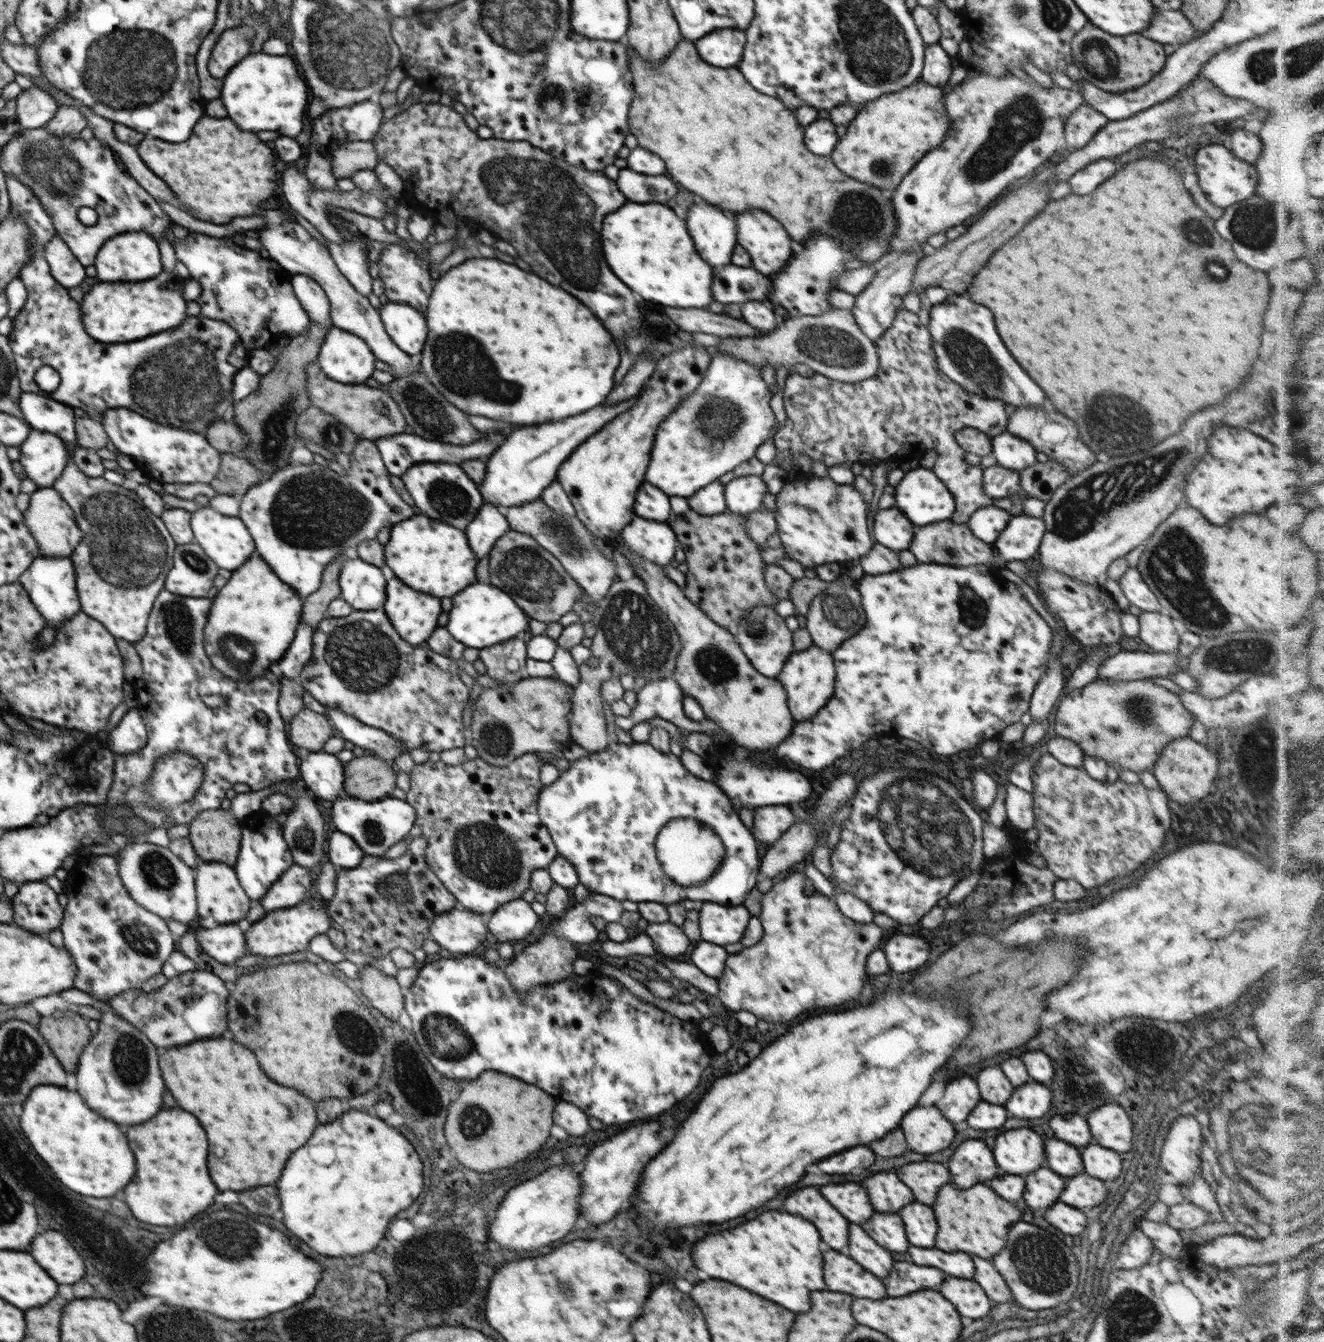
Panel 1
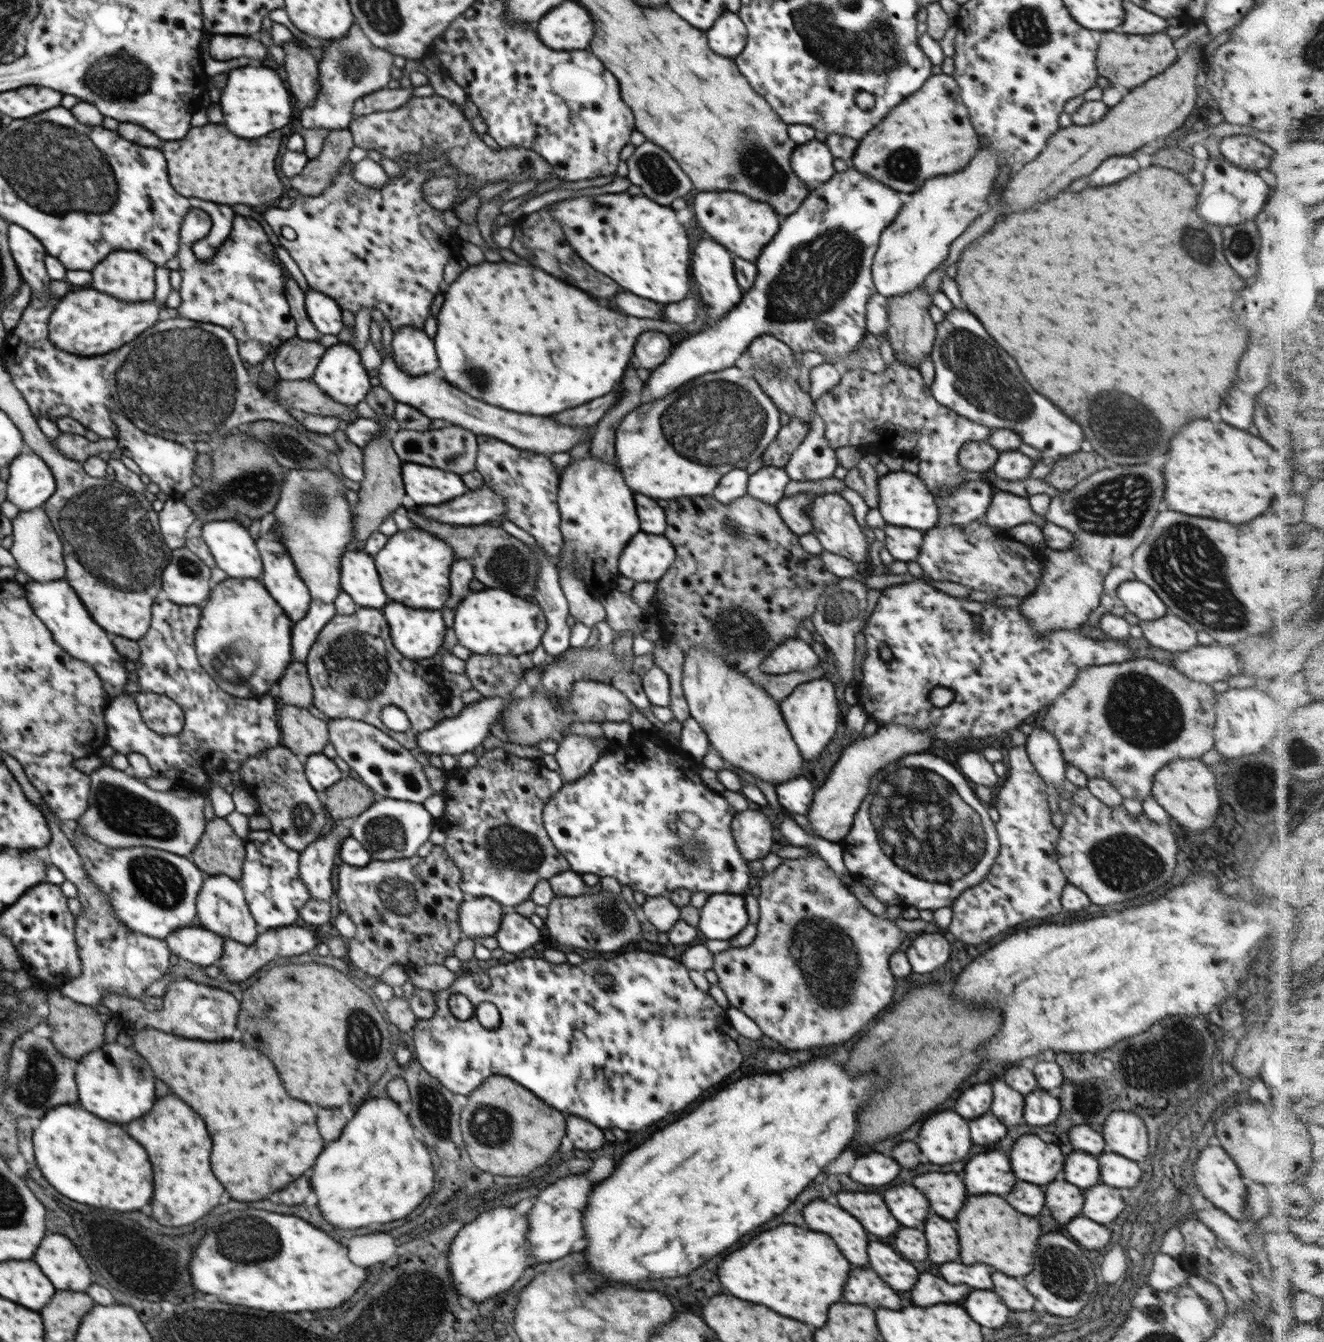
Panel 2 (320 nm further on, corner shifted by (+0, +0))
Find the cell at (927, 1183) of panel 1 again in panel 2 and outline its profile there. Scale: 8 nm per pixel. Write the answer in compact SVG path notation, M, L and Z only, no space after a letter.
M928 1172L914 1178L912 1184L928 1198L932 1210L946 1220L956 1218L964 1206L966 1200L964 1182L952 1172L948 1174Z

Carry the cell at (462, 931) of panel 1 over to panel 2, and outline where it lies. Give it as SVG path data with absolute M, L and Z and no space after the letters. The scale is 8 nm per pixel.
M474 897L470 901L463 900L459 908L459 925L463 936L468 936L472 940L485 936L495 936L505 914L504 907L500 902L490 897Z

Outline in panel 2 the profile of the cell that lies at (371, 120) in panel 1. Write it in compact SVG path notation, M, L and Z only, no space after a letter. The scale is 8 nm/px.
M413 86L408 88L390 89L384 87L374 93L364 95L358 98L353 106L354 116L364 116L373 112L396 110L398 107L404 106L413 96Z

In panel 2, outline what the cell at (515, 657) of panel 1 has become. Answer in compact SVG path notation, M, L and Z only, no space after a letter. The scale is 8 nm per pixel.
M472 654L465 662L465 675L483 698L505 699L520 684L524 670L513 654Z

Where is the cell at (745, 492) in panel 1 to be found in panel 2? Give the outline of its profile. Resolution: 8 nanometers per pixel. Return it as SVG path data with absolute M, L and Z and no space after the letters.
M764 466L749 475L747 494L767 503L776 505L785 496L786 485L791 481L784 468Z

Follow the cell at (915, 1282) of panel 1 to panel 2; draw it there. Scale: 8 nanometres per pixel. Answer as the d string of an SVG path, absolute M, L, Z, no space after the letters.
M920 1274L920 1280L910 1294L916 1306L934 1306L940 1302L960 1304L968 1296L968 1292L970 1288L966 1284L952 1286L944 1278L938 1278L934 1274Z

